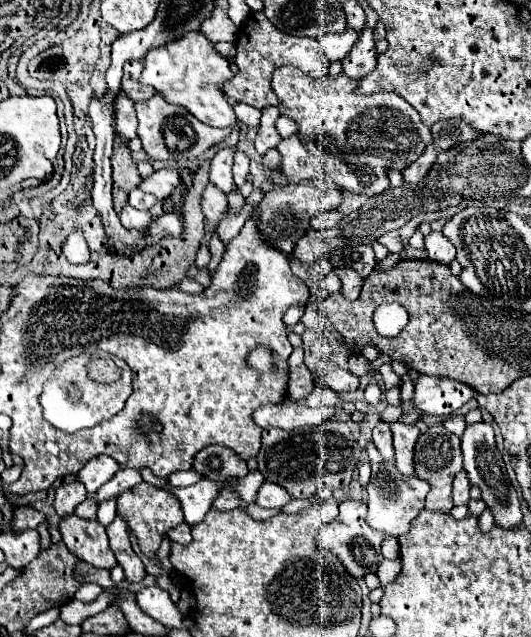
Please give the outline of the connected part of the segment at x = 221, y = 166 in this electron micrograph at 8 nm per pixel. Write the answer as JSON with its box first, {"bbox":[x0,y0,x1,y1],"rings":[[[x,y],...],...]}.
{"bbox":[209,149,235,195],"rings":[[[221,149],[213,159],[211,159],[211,171],[209,171],[209,181],[221,189],[225,195],[229,195],[231,191],[235,191],[235,183],[233,183],[233,149]]]}

